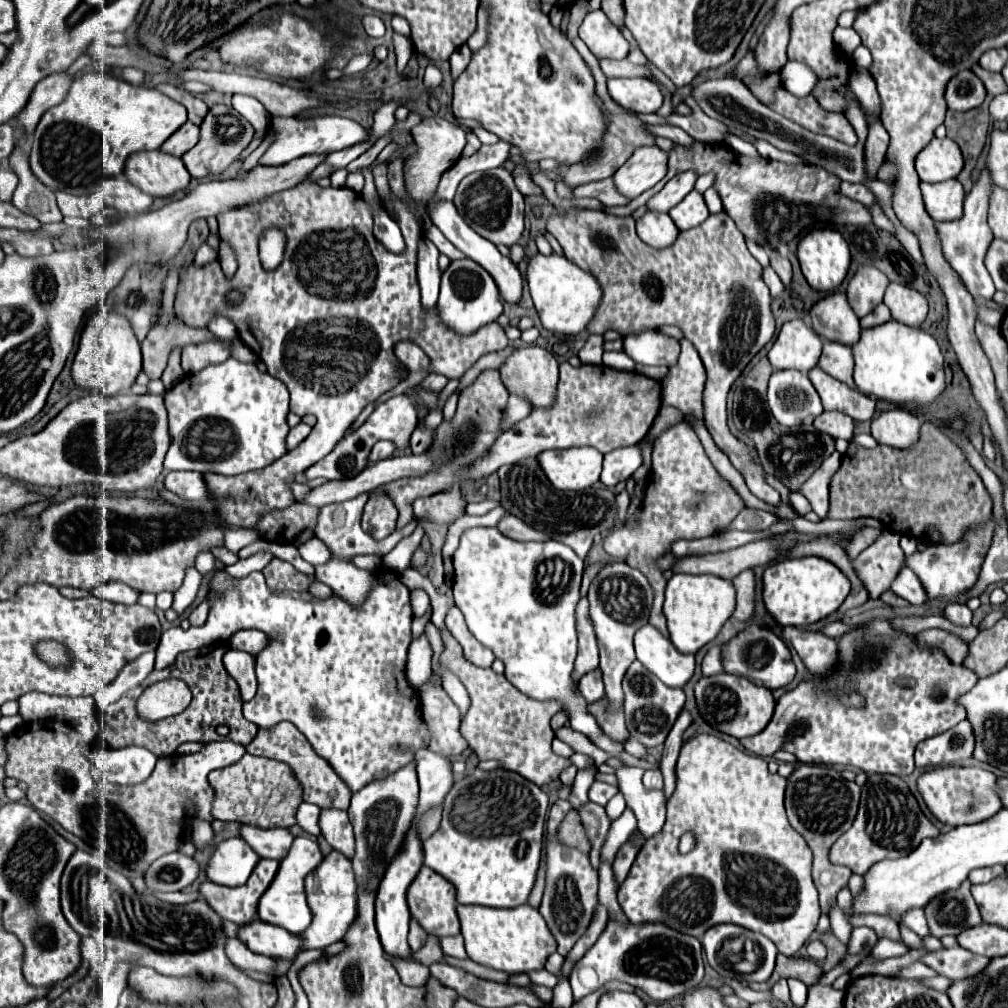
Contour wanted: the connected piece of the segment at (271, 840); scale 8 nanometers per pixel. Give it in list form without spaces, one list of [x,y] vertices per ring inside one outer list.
[[[243,826],[241,836],[251,848],[255,848],[255,852],[261,858],[273,858],[273,860],[283,860],[295,840],[289,828],[269,828],[267,830],[267,828]]]

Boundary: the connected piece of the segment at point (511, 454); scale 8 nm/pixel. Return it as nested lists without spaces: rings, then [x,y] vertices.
[[[563,362],[559,368],[561,376],[555,402],[549,408],[535,408],[527,418],[515,424],[515,428],[503,432],[493,444],[491,452],[467,472],[471,480],[489,476],[503,464],[515,464],[523,458],[539,456],[545,450],[593,446],[601,454],[607,454],[615,448],[639,444],[647,436],[661,406],[661,384],[657,380],[607,366],[583,364],[573,368],[571,364]]]

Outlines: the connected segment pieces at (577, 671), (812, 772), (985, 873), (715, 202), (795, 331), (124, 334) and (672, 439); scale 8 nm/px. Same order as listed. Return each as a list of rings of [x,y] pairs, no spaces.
[[[581,598],[577,604],[577,636],[579,636],[579,654],[574,664],[573,680],[578,684],[583,674],[599,666],[599,646],[595,640],[595,628],[591,626],[587,598]]]
[[[799,764],[791,776],[787,778],[785,790],[785,808],[791,826],[807,840],[813,850],[813,882],[819,890],[819,904],[829,912],[831,900],[837,892],[847,884],[851,870],[845,866],[835,866],[829,860],[829,850],[835,840],[851,828],[851,822],[857,814],[859,806],[859,786],[855,782],[845,780],[837,770],[827,766],[809,766]]]
[[[993,866],[993,868],[979,868],[979,870],[973,870],[969,874],[969,880],[973,884],[983,884],[983,882],[991,882],[995,876],[999,874],[1005,874],[1005,868],[1003,866]]]
[[[709,188],[709,190],[707,190],[703,196],[705,196],[707,208],[709,208],[709,212],[711,212],[711,214],[719,214],[719,212],[723,212],[721,198],[719,198],[719,194],[717,194],[713,188]]]
[[[799,318],[783,324],[767,356],[775,370],[799,370],[807,374],[817,366],[821,348],[821,338]]]
[[[101,310],[83,328],[79,348],[71,366],[73,382],[79,388],[95,390],[105,396],[127,392],[141,372],[141,348],[125,316]]]
[[[687,424],[671,426],[667,428],[667,432],[663,432],[663,436],[653,442],[653,470],[645,490],[641,522],[637,528],[615,526],[613,532],[609,532],[603,540],[603,546],[613,560],[623,560],[629,566],[645,572],[655,590],[655,602],[649,624],[655,626],[663,636],[669,638],[665,616],[661,612],[665,578],[657,568],[655,560],[669,552],[669,544],[675,540],[711,536],[717,528],[729,524],[743,510],[743,506],[745,504],[739,494],[727,482],[721,480],[719,472],[709,462],[703,444],[699,442],[693,428],[689,428]]]

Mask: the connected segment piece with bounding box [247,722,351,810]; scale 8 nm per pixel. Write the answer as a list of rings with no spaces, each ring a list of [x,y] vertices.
[[[279,722],[271,730],[259,728],[255,740],[247,746],[247,752],[255,754],[255,756],[267,756],[267,758],[289,764],[293,768],[297,780],[303,784],[305,802],[317,804],[319,808],[337,808],[337,810],[347,810],[349,808],[351,790],[347,790],[347,784],[343,784],[343,780],[339,780],[339,776],[331,768],[331,764],[327,764],[327,760],[323,760],[319,754],[315,754],[309,740],[299,732],[299,728],[295,728],[295,724]]]

